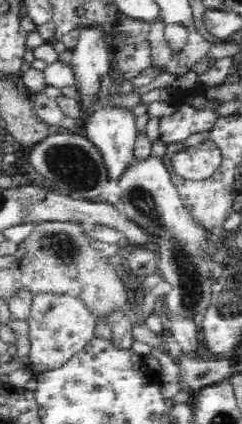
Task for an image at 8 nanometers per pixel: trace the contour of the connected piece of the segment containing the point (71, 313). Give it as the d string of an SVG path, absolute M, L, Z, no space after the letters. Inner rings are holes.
M37 291L33 293L29 312L26 314L31 350L25 357L34 374L61 368L71 356L79 353L94 336L96 318L85 307L85 302L71 294Z

